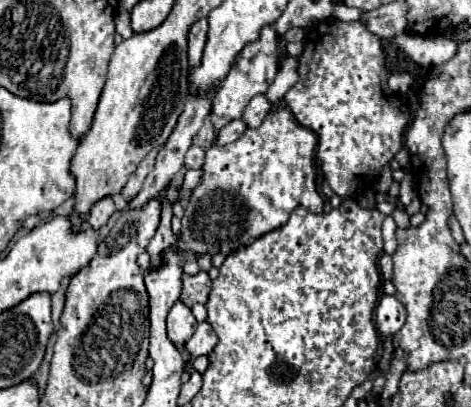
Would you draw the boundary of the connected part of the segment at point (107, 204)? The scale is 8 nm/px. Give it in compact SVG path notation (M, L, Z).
M104 196L102 200L98 200L98 202L90 208L90 212L88 212L88 222L90 222L92 226L100 228L100 226L104 226L104 224L108 222L108 218L112 216L114 210L116 210L116 208L114 208L112 198L110 198L110 196Z

